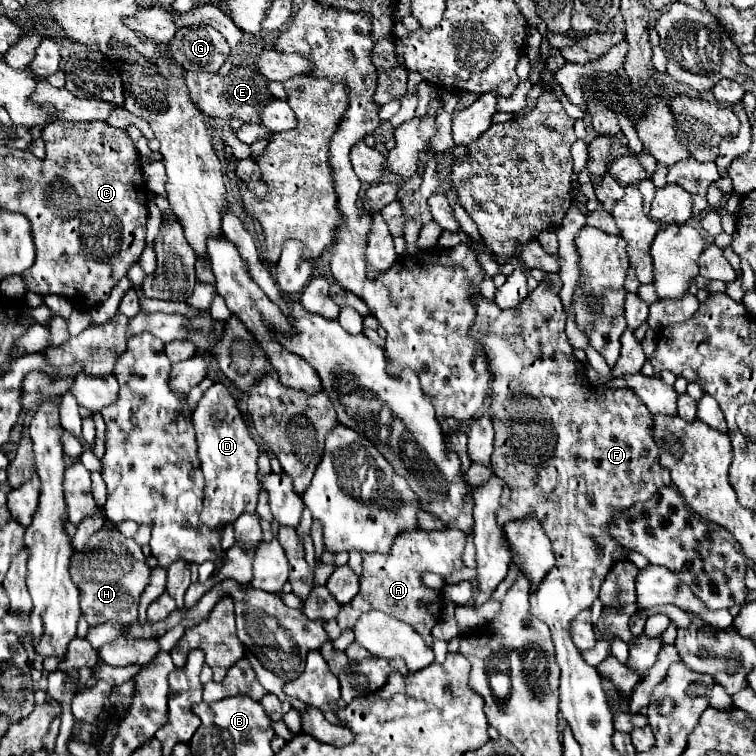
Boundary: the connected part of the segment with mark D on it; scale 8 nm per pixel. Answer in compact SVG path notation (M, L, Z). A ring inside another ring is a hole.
M213 384L203 394L197 410L193 412L193 426L197 434L201 472L205 476L205 508L201 512L201 522L209 528L225 528L245 512L255 514L261 490L257 480L259 446L251 438L249 428L225 384Z

